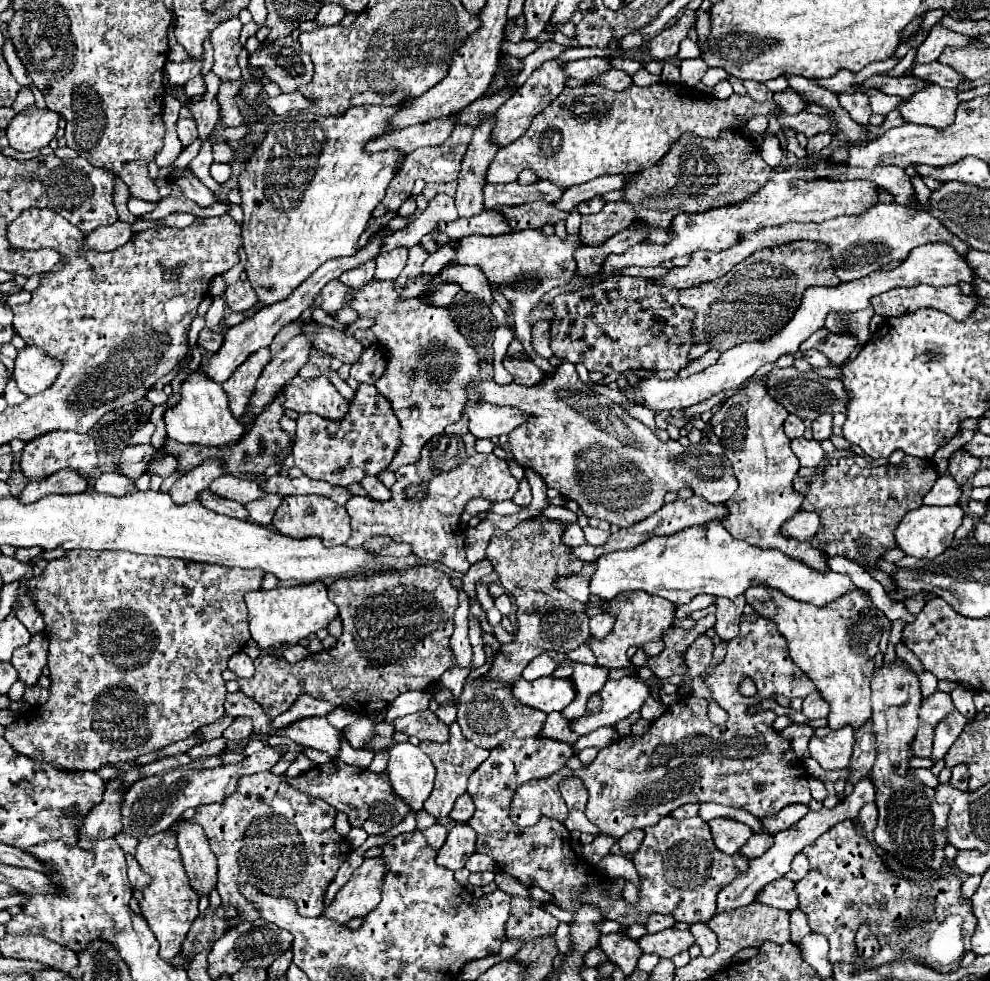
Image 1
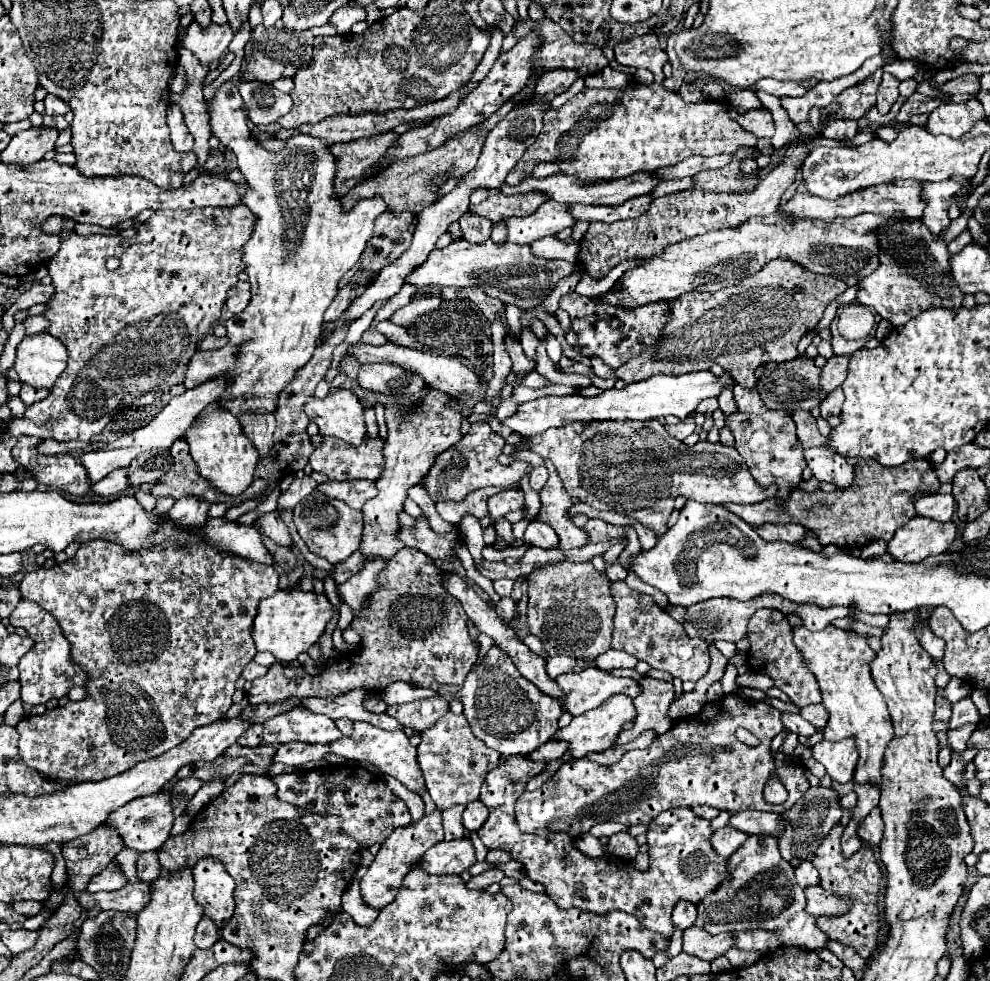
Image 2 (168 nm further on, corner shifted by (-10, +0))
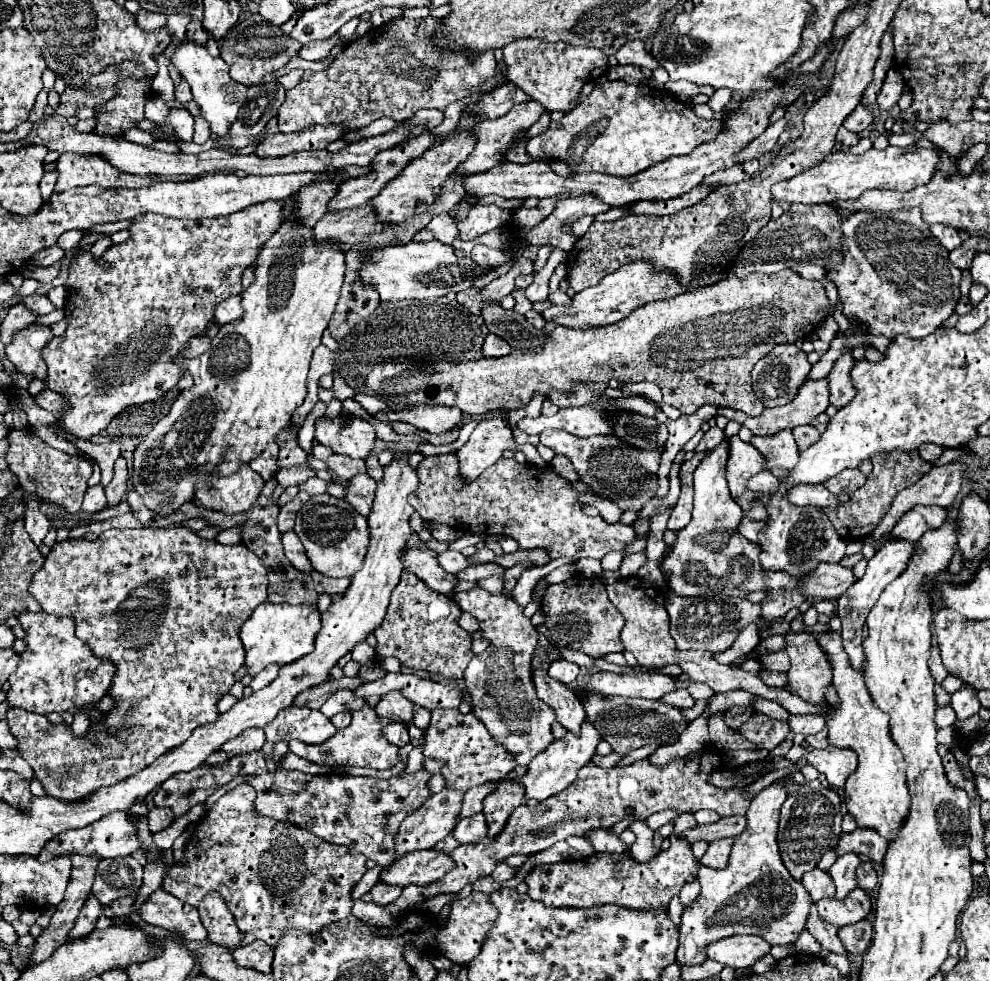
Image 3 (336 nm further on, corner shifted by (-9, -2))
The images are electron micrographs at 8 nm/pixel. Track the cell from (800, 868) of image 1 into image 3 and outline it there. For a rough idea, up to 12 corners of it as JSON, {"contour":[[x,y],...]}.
{"contour":[[806,872],[802,884],[814,902],[834,898],[828,872]]}

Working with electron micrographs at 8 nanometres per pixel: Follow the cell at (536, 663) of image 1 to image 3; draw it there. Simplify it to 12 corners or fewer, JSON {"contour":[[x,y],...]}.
{"contour":[[556,660],[548,674],[562,684],[578,678],[580,666]]}

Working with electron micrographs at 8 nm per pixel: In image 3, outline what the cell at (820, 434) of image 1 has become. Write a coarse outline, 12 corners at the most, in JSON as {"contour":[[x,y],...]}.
{"contour":[[852,346],[838,356],[830,380],[830,402],[844,408],[856,394],[850,370]]}

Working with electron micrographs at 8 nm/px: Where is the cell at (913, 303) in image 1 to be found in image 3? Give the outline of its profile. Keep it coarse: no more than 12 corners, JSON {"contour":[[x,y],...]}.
{"contour":[[922,210],[856,212],[842,314],[868,334],[924,338],[962,272]]}

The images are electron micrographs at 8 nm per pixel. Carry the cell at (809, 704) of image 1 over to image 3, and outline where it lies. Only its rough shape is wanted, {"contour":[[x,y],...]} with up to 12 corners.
{"contour":[[790,716],[790,730],[816,734],[826,726],[822,716]]}

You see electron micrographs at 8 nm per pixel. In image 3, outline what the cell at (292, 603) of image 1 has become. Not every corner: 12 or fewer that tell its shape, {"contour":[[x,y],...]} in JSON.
{"contour":[[260,604],[240,628],[250,676],[314,650],[314,606]]}

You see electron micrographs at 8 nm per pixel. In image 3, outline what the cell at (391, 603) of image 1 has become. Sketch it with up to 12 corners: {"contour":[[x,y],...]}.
{"contour":[[402,572],[374,630],[380,658],[460,680],[462,610]]}

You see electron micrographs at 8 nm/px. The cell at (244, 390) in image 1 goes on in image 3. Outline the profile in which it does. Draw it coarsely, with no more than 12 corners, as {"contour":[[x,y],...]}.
{"contour":[[278,444],[266,446],[250,468],[266,482],[278,472]]}

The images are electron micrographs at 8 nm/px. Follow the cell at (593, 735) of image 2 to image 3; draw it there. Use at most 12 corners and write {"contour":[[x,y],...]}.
{"contour":[[588,722],[580,736],[554,740],[524,778],[526,800],[542,802],[576,780],[600,738]]}

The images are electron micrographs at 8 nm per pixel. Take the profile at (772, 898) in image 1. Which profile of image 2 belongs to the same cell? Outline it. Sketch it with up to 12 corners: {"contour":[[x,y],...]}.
{"contour":[[807,886],[805,912],[811,916],[841,914],[849,908],[819,886]]}

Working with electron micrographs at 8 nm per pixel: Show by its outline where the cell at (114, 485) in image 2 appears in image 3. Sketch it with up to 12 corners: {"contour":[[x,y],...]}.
{"contour":[[92,486],[84,494],[82,512],[106,508],[104,488]]}

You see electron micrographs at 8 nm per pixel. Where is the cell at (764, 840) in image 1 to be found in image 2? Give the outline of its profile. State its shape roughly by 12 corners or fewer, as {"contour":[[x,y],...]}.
{"contour":[[749,836],[697,906],[709,934],[827,948],[777,838]]}

